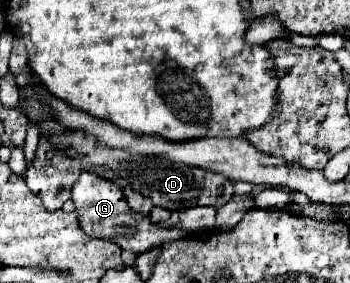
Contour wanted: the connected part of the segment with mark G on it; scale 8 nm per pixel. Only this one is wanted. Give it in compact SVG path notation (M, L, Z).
M84 170L80 174L80 178L76 180L76 184L72 188L72 198L76 204L80 226L82 226L82 230L86 230L88 236L106 238L110 242L116 242L122 250L130 250L132 254L142 254L142 252L162 246L164 242L180 240L186 236L186 230L180 226L162 228L162 226L154 224L148 214L144 216L140 212L128 210L128 202L122 194L122 188L104 176L96 176L94 172Z

